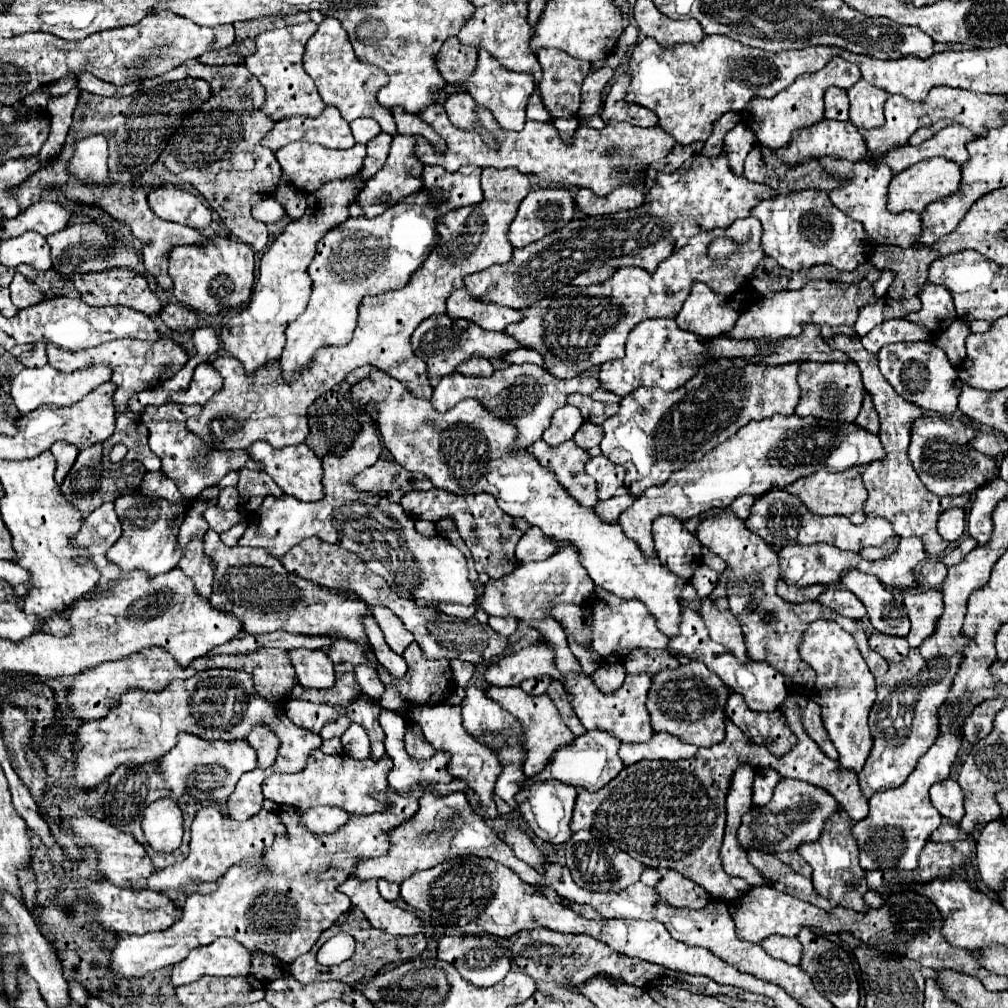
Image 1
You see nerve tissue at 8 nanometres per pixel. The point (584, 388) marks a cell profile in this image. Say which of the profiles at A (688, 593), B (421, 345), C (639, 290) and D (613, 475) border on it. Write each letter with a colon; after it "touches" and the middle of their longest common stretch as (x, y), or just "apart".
A: touches (486, 408)
B: touches (444, 376)
C: touches (561, 378)
D: apart

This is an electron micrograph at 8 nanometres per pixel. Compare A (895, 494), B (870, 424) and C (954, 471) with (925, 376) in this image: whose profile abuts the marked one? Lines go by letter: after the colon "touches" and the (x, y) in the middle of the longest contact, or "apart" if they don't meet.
A: touches (894, 388)
B: apart
C: touches (944, 415)

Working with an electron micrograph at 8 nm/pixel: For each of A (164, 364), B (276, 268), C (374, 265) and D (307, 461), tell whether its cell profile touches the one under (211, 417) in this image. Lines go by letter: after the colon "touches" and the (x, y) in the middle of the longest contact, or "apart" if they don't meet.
A: apart
B: touches (243, 364)
C: touches (389, 290)
D: touches (274, 446)

